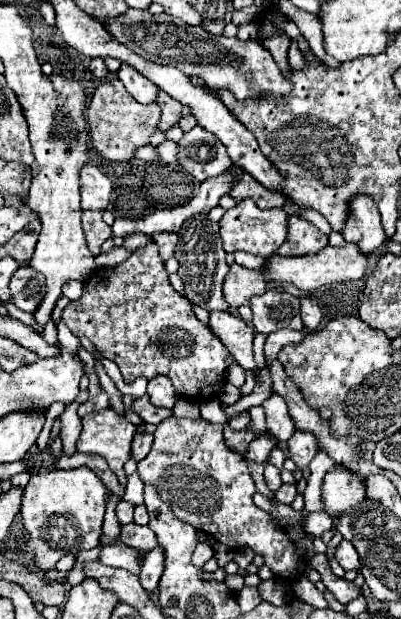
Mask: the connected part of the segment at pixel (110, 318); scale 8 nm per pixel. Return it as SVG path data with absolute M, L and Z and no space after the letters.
M155 242L135 250L129 260L115 268L97 268L95 274L91 274L91 278L83 284L83 296L63 310L63 320L75 336L89 338L105 358L113 360L127 384L131 384L139 376L151 380L161 374L171 380L179 396L207 400L215 394L219 396L223 390L227 370L225 360L229 352L225 350L221 340L195 318L191 302L171 286L165 264L155 250Z

